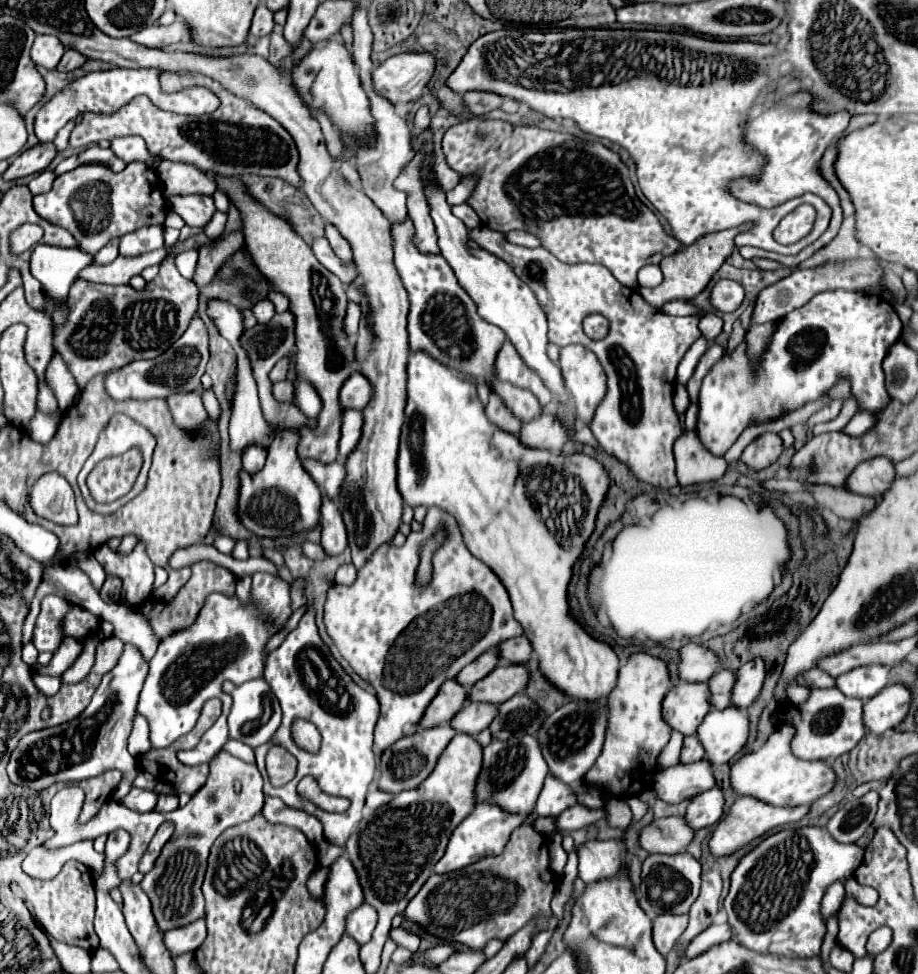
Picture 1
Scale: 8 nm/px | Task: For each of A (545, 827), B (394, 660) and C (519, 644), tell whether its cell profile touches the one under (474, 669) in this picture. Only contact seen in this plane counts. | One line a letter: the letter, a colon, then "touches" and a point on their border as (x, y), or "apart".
A: apart
B: touches (472, 660)
C: touches (497, 655)

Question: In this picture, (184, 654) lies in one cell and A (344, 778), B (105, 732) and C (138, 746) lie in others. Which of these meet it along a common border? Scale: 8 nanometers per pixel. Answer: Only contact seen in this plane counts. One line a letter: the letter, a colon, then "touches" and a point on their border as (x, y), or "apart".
A: touches (264, 665)
B: touches (142, 686)
C: touches (148, 725)

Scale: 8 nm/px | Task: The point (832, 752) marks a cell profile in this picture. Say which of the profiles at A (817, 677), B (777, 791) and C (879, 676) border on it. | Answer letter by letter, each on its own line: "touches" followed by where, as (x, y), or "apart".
A: touches (823, 687)
B: touches (790, 746)
C: touches (849, 695)

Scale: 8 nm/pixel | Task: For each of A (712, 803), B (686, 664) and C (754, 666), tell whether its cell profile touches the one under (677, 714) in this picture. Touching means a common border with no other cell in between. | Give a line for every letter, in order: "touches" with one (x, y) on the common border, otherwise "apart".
A: apart
B: touches (693, 682)
C: apart

